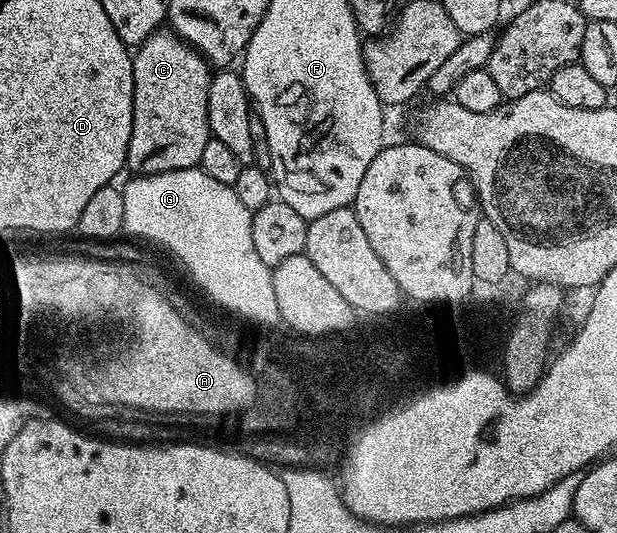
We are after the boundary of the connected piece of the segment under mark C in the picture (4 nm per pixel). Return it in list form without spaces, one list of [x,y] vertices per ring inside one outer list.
[[[169,29],[149,35],[132,58],[132,137],[128,141],[125,170],[136,176],[197,167],[204,145],[212,138],[208,125],[211,64]]]

